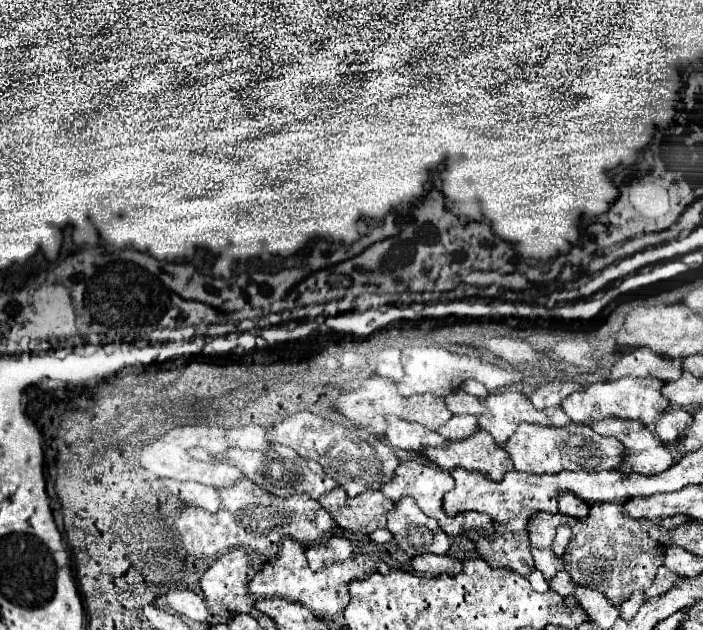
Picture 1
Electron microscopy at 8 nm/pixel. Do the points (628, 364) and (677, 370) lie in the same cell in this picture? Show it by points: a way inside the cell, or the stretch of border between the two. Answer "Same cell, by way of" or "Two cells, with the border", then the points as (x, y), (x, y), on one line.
Same cell, by way of (652, 363)

